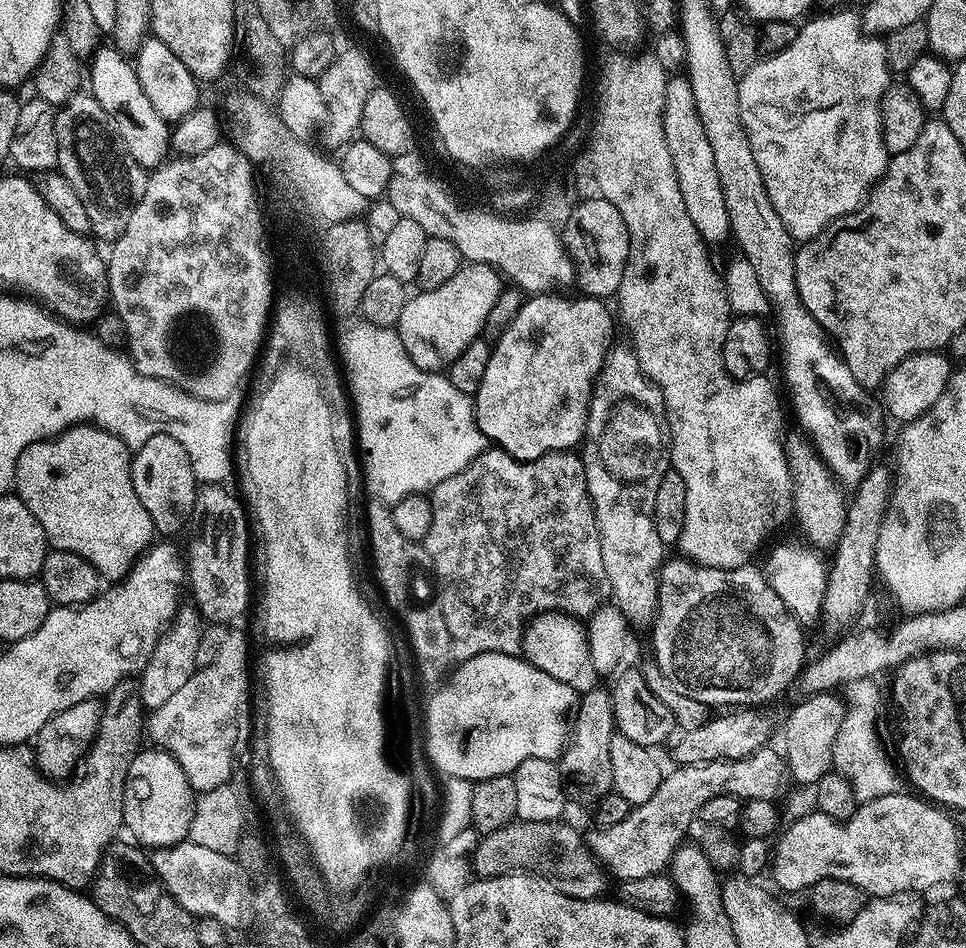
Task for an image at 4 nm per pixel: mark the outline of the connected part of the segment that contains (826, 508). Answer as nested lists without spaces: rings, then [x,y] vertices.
[[[789,431],[784,436],[784,453],[786,466],[792,479],[792,510],[794,520],[800,523],[800,532],[807,543],[816,550],[835,549],[847,522],[848,504],[844,498],[841,485],[832,472],[825,466],[824,460],[816,453],[812,441],[799,431]]]

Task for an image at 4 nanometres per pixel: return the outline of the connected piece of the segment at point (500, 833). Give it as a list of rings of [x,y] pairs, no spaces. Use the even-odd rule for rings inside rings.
[[[515,819],[493,832],[479,837],[471,855],[471,869],[477,877],[531,874],[554,885],[562,894],[594,900],[601,895],[606,873],[589,851],[585,837],[563,819],[530,822]]]

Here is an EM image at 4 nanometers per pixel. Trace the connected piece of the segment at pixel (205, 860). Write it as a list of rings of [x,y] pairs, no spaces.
[[[187,839],[169,848],[155,849],[150,859],[152,868],[155,869],[160,881],[168,887],[168,892],[193,918],[201,916],[218,918],[218,922],[222,922],[225,926],[236,923],[239,925],[245,919],[246,888],[244,892],[243,886],[240,885],[242,876],[238,871],[237,861],[233,857],[223,856]]]

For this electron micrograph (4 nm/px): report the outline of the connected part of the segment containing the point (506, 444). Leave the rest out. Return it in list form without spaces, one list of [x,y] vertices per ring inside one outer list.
[[[532,294],[525,299],[524,304],[518,310],[518,314],[514,314],[514,322],[510,322],[510,326],[506,326],[502,338],[498,338],[492,344],[490,363],[486,365],[486,374],[482,377],[482,386],[478,386],[474,397],[476,421],[484,431],[485,441],[491,442],[504,452],[510,453],[516,460],[536,460],[539,456],[545,456],[547,452],[572,450],[583,441],[588,427],[588,403],[592,401],[592,385],[595,384],[596,375],[600,373],[600,367],[604,365],[604,360],[608,357],[609,348],[613,347],[614,344],[614,340],[612,340],[614,312],[609,305],[609,309],[604,305],[607,303],[603,299],[583,294],[576,294],[576,297],[560,295],[564,294]]]

